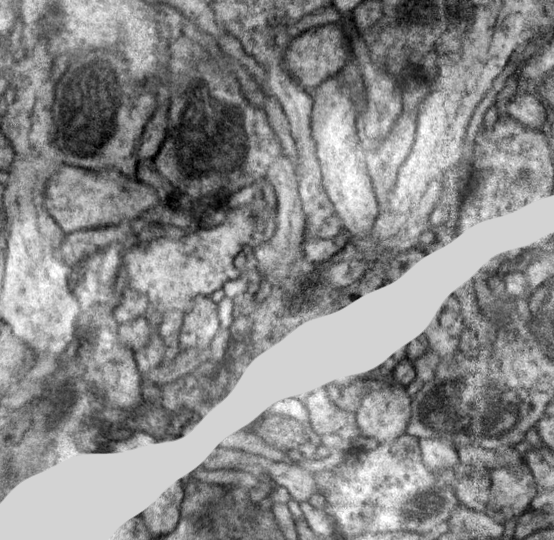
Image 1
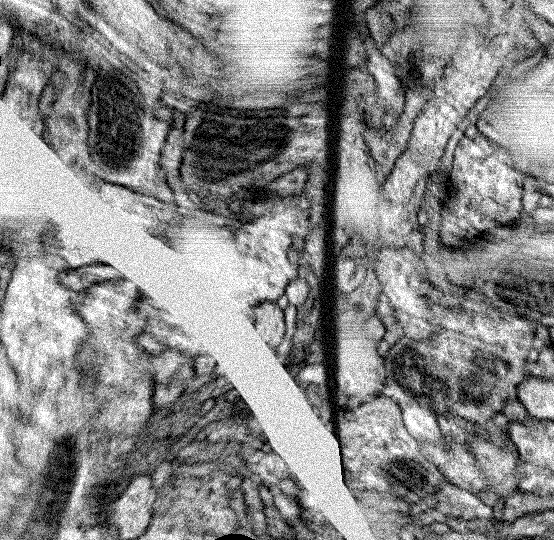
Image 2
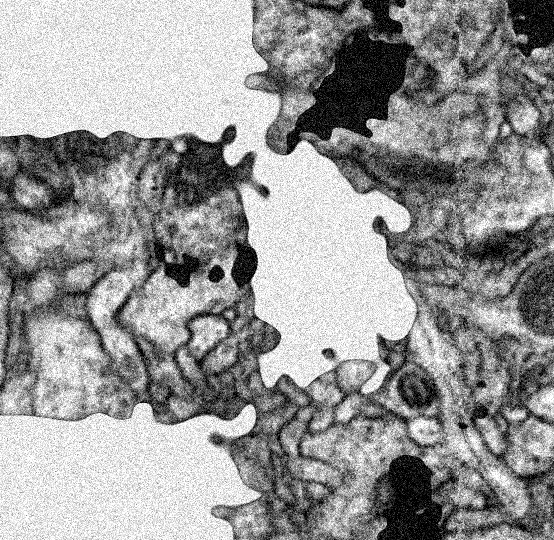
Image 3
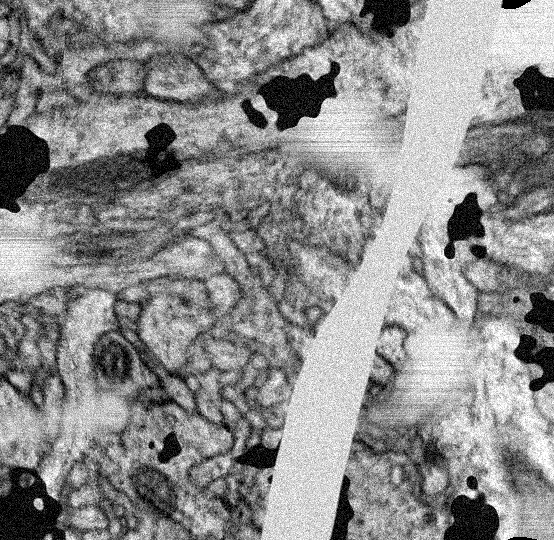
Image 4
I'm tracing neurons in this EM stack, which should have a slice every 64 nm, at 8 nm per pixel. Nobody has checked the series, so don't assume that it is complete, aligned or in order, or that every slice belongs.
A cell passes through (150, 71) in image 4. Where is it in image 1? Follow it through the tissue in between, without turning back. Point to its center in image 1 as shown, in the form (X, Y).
(315, 54)

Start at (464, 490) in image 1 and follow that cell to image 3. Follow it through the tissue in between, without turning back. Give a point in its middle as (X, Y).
(465, 475)

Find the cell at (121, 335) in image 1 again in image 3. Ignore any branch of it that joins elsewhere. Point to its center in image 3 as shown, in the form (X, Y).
(165, 368)

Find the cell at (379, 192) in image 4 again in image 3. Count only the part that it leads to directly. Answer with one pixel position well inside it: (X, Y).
(151, 180)

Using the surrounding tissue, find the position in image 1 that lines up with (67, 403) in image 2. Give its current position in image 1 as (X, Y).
(68, 360)

